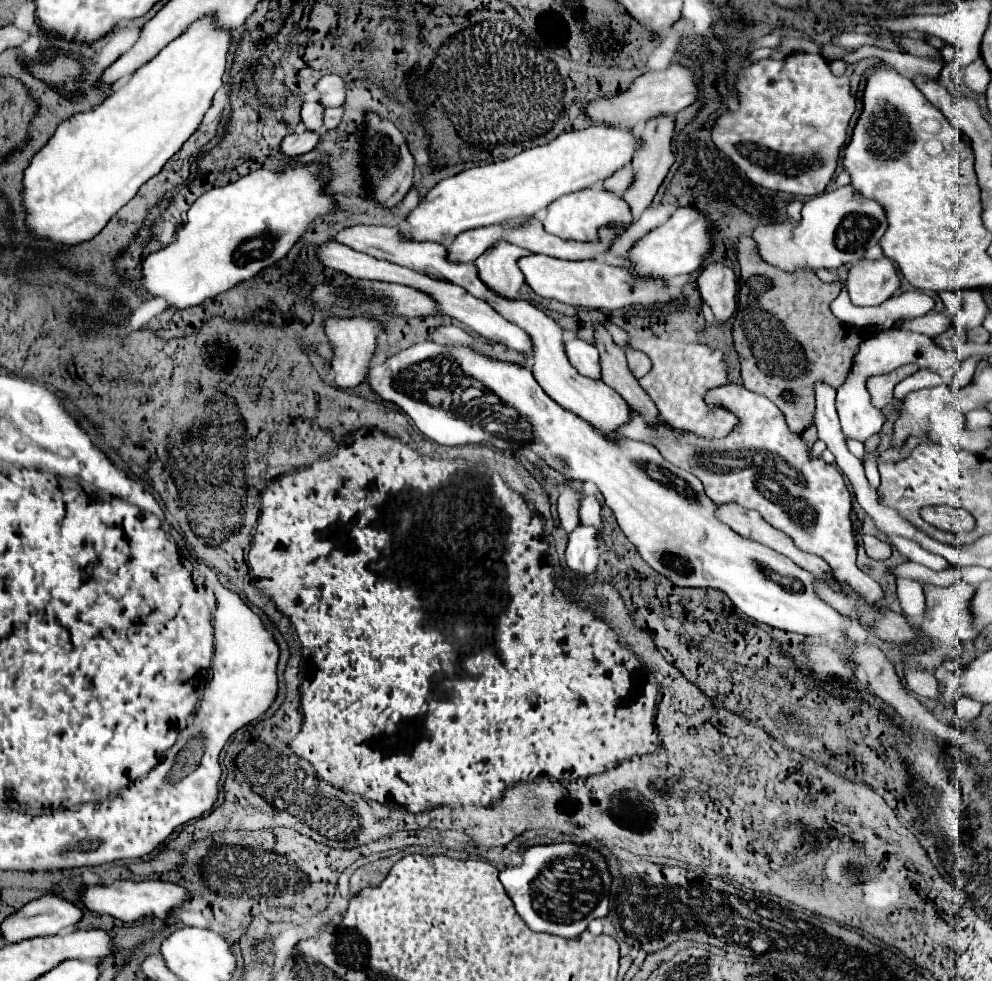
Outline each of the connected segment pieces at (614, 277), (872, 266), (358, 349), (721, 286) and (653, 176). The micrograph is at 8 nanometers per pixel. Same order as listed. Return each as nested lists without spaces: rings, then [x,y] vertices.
[[[533,254],[519,260],[525,274],[525,282],[543,298],[555,298],[559,302],[593,308],[593,310],[617,310],[625,306],[655,306],[669,304],[675,296],[669,292],[667,284],[659,278],[633,276],[631,270],[623,266],[611,266],[599,260],[559,260],[545,254]]]
[[[887,256],[879,260],[863,258],[849,268],[847,292],[855,306],[877,306],[891,298],[899,286],[899,272]]]
[[[359,314],[353,318],[327,318],[323,324],[323,330],[333,346],[331,370],[335,372],[335,384],[341,388],[355,388],[361,382],[365,382],[371,358],[377,348],[377,338],[379,334],[385,332],[385,326],[375,318]]]
[[[707,264],[699,278],[699,292],[719,324],[727,324],[737,310],[737,278],[723,264]]]
[[[661,114],[661,116],[653,116],[653,120],[647,120],[643,132],[641,132],[641,140],[643,146],[637,150],[631,166],[635,168],[635,182],[631,184],[631,188],[623,194],[623,198],[629,202],[631,212],[633,212],[633,220],[639,220],[641,212],[645,208],[649,208],[649,204],[653,202],[659,186],[663,184],[671,164],[675,162],[675,156],[671,152],[671,140],[675,136],[675,116],[673,114]]]

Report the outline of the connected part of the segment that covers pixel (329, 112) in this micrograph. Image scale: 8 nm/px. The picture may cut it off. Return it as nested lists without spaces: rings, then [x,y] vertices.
[[[339,106],[339,108],[327,108],[325,110],[325,124],[323,124],[323,128],[325,130],[337,128],[339,122],[341,122],[341,118],[343,118],[343,106]]]

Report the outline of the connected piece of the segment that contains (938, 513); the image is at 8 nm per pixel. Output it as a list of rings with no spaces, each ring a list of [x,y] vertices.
[[[929,506],[921,510],[923,520],[927,520],[929,524],[947,530],[947,532],[957,532],[957,530],[973,530],[975,520],[969,512],[959,510],[959,508],[951,508],[951,506]]]

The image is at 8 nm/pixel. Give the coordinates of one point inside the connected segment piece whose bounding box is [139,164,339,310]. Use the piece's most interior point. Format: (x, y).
(233, 232)

